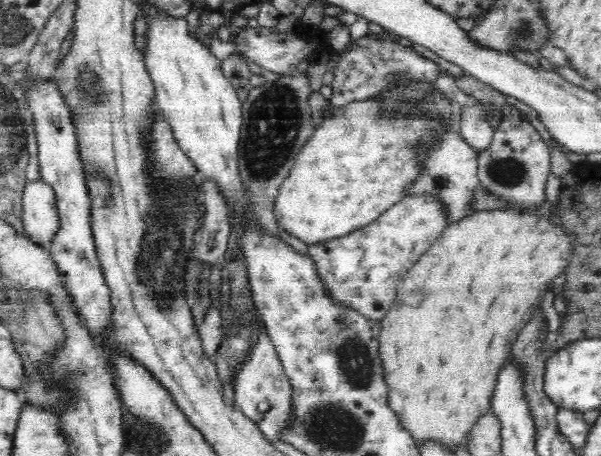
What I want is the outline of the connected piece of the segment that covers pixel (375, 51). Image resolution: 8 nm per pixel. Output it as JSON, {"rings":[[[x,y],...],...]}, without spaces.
{"rings":[[[363,36],[356,39],[352,47],[340,55],[340,63],[336,63],[336,71],[333,71],[333,93],[330,102],[334,107],[341,108],[348,102],[370,98],[384,89],[394,88],[394,85],[414,84],[418,81],[433,83],[438,75],[438,65],[418,55],[415,50],[412,51],[412,47],[402,47],[402,44],[394,40],[370,39]]]}

